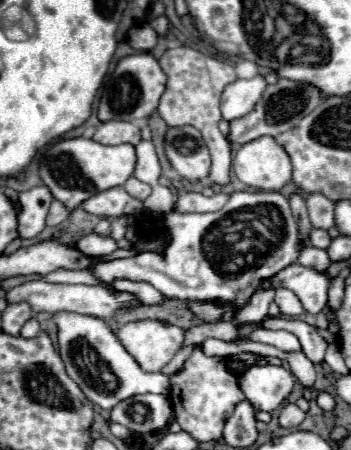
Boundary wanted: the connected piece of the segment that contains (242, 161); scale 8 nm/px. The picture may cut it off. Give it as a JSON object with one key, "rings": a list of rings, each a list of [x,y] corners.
{"rings":[[[272,136],[244,144],[234,156],[232,168],[246,186],[260,190],[280,190],[292,180],[290,156]]]}

